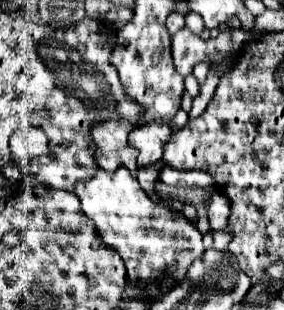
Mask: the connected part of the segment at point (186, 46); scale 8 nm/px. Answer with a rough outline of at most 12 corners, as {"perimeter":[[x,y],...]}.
{"perimeter":[[189,28],[173,36],[173,60],[181,76],[199,62],[221,64],[235,56],[231,32],[201,40]]}

